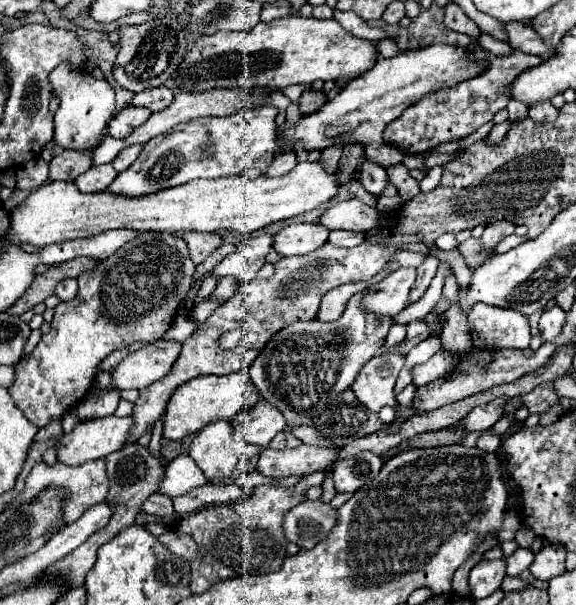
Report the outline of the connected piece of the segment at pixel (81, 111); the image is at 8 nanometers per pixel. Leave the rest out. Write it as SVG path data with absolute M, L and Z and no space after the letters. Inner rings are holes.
M60 63L50 73L52 97L60 101L60 107L54 115L54 141L64 149L94 149L100 143L100 137L106 133L106 125L114 113L114 89L106 79L96 79L84 65Z

